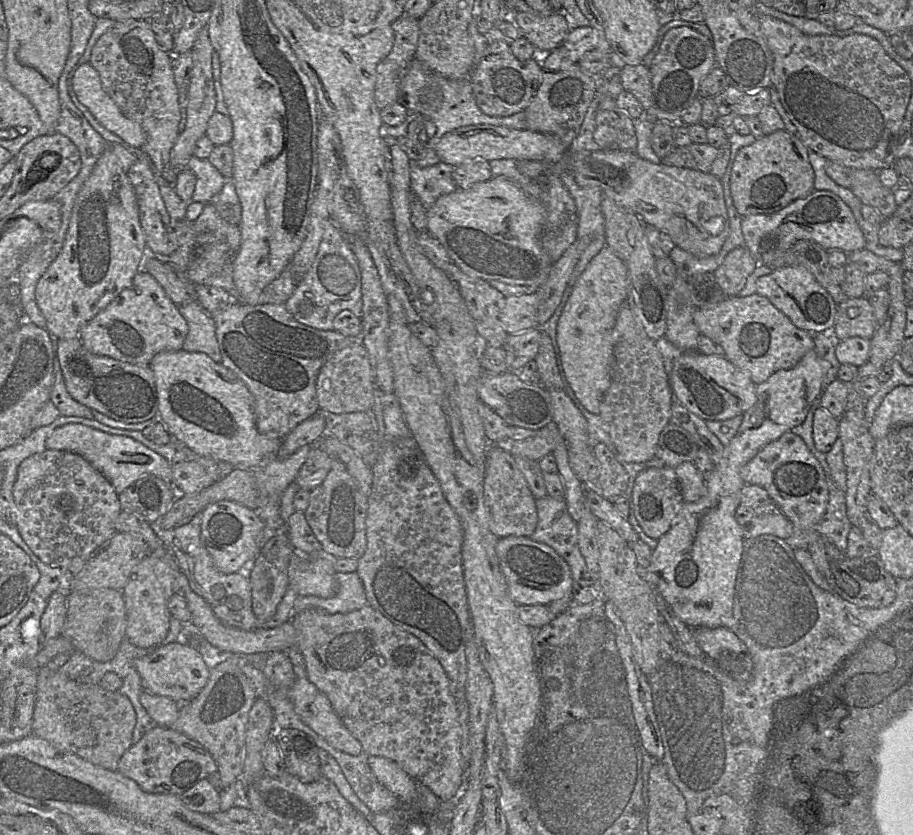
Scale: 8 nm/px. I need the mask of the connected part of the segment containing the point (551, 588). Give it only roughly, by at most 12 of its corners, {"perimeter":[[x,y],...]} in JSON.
{"perimeter":[[530,537],[499,538],[496,554],[517,605],[571,596],[570,568]]}

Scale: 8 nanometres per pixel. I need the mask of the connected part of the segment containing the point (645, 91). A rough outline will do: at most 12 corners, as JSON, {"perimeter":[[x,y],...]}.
{"perimeter":[[623,66],[619,79],[645,109],[652,105],[651,74]]}

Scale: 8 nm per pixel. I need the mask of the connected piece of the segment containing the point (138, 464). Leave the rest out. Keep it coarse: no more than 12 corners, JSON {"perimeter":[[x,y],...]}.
{"perimeter":[[78,423],[46,448],[80,454],[117,494],[148,474],[172,483],[171,464],[129,437]]}

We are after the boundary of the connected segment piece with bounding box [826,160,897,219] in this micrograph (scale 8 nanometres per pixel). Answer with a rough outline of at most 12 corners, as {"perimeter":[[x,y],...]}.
{"perimeter":[[827,160],[826,173],[884,219],[894,216],[894,189],[878,171]]}

